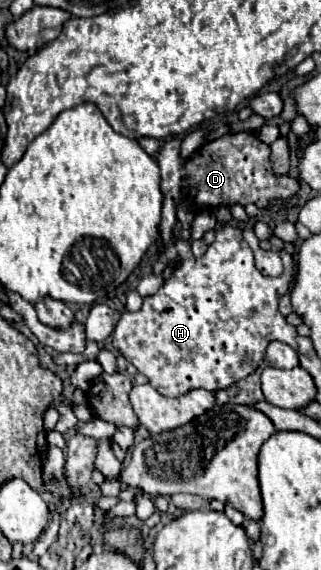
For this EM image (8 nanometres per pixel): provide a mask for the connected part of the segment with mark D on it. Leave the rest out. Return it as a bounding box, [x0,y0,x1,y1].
[158,133,300,243]

